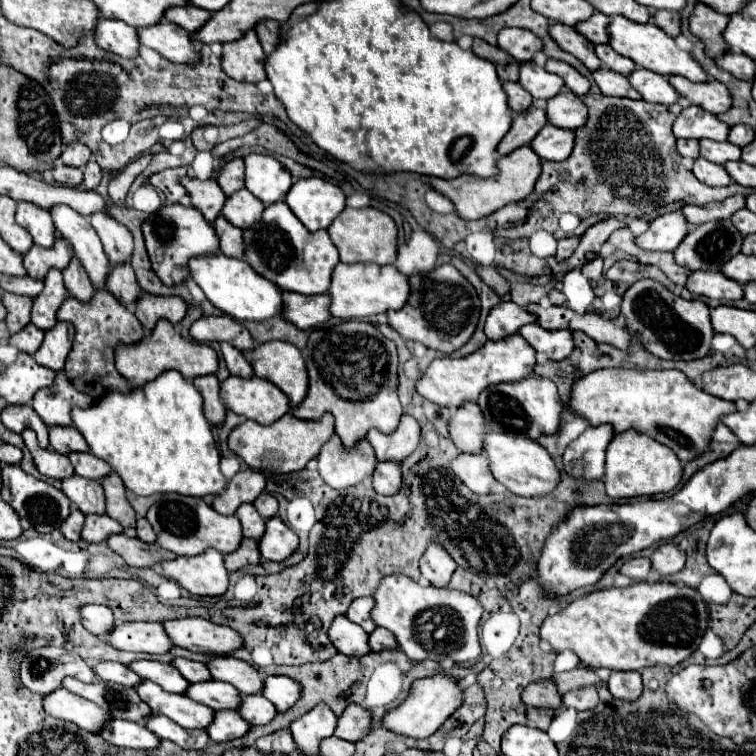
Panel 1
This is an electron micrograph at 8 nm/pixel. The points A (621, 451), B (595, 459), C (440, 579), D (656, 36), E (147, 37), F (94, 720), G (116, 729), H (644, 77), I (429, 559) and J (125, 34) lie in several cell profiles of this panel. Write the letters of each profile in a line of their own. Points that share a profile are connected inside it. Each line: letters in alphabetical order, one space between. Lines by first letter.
A
B
C I
D
E
F
G
H
J

